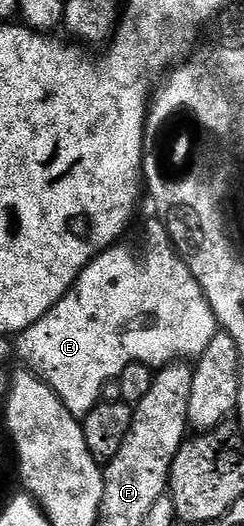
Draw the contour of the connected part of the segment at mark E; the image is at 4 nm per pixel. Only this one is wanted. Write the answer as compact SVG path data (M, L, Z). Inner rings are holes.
M152 217L147 223L147 237L143 241L143 251L139 251L134 255L129 248L124 245L116 245L110 247L108 251L103 251L96 259L91 260L89 266L79 274L77 281L69 289L69 293L65 293L63 300L57 304L49 313L45 313L45 317L41 317L41 321L37 321L33 325L29 325L29 329L25 329L17 336L17 355L24 359L26 366L30 368L35 375L47 383L49 389L53 391L64 403L65 408L69 409L69 413L82 417L91 412L96 403L100 402L103 386L106 383L118 380L122 371L129 365L134 363L143 363L152 369L160 369L167 364L178 364L180 361L195 361L200 355L205 353L205 349L209 349L209 341L213 341L213 337L220 330L218 321L215 320L213 309L209 305L209 301L205 297L203 287L197 281L197 277L189 270L186 263L181 261L178 251L171 246L171 238L165 229L163 220L158 217Z

